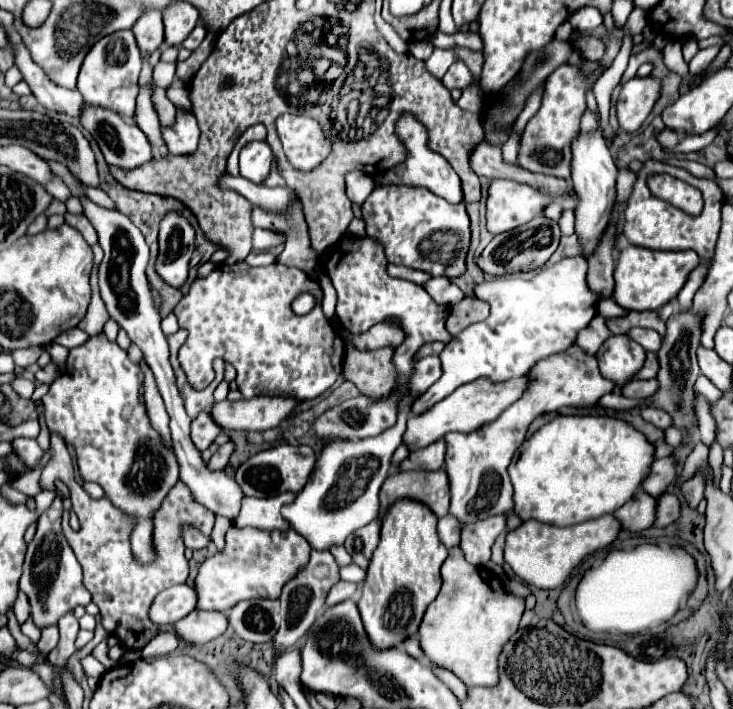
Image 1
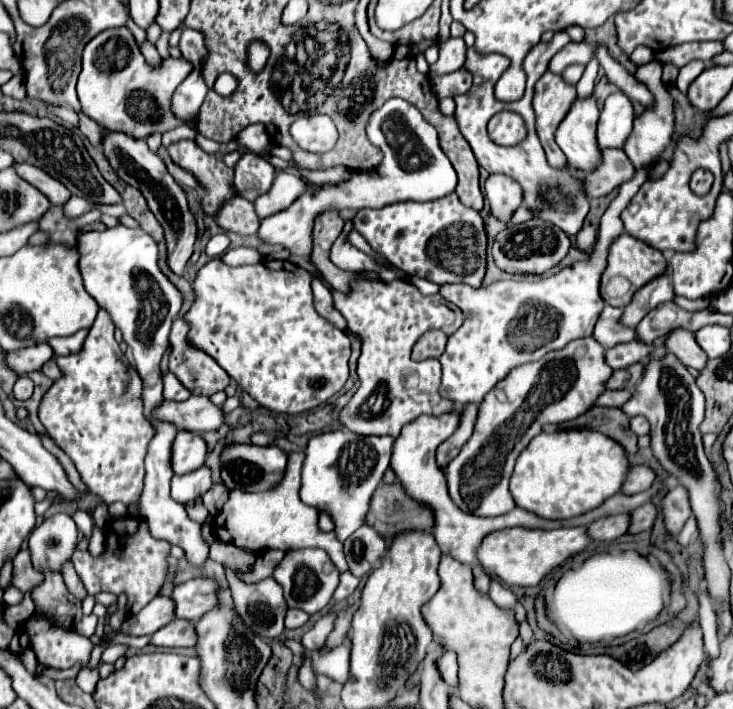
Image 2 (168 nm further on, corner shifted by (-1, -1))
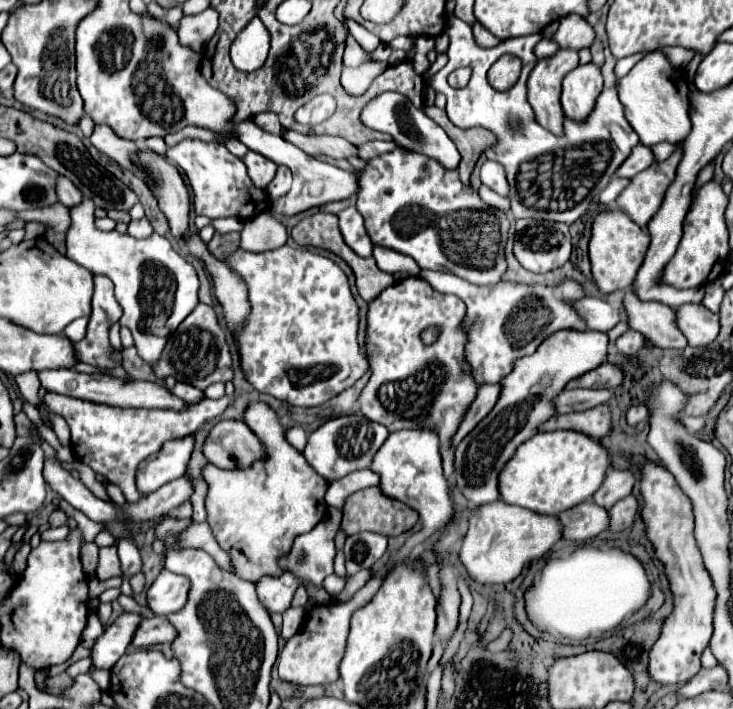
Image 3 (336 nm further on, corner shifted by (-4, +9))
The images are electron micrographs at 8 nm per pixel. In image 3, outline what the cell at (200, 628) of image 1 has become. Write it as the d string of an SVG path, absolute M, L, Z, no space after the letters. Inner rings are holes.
M155 615L151 619L141 621L131 645L149 647L149 645L157 645L157 643L171 643L175 639L175 635L177 635L177 631L173 629L173 625L169 625L169 621L165 617Z

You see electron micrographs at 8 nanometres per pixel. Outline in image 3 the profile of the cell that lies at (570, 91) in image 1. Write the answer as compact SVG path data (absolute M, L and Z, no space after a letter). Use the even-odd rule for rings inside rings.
M559 49L555 55L539 59L527 79L527 99L535 111L535 119L541 127L555 135L563 131L561 109L561 81L579 65L575 49Z

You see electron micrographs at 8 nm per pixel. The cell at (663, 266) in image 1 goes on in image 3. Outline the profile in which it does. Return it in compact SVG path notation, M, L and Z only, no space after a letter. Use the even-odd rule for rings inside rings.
M605 209L601 211L591 225L591 241L589 241L589 261L591 275L601 293L613 293L617 289L625 289L633 283L637 269L643 263L645 251L649 247L649 233L641 229L637 223L629 219L621 209Z

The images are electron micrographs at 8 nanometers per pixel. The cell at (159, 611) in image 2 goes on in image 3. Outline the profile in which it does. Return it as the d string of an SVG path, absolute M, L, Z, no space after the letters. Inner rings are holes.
M123 613L115 619L113 625L105 629L101 637L97 637L95 645L91 647L91 663L95 669L111 669L121 655L125 655L127 645L133 639L133 633L143 617L135 613Z

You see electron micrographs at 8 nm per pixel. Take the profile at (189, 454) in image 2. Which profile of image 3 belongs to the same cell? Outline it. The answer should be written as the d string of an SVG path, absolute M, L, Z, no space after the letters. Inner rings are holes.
M183 437L179 441L167 441L157 453L149 455L137 467L137 489L139 493L153 493L161 485L183 477L189 457L193 451L193 437Z

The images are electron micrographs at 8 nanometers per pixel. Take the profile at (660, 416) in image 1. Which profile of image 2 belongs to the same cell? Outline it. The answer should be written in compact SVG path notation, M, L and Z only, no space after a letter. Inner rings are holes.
M632 417L630 419L630 429L636 435L650 435L650 423L646 417Z

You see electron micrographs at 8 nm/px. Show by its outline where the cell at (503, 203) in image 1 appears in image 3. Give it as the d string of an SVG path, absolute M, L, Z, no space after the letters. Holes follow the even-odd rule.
M485 161L483 163L483 167L481 167L481 181L483 181L483 185L487 185L489 189L493 189L495 193L499 193L503 197L509 193L505 171L495 161Z

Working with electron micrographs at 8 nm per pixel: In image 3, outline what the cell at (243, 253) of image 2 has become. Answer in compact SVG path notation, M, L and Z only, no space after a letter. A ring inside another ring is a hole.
M269 211L253 217L245 223L241 231L241 249L245 251L269 251L287 243L287 229L285 225L275 219Z

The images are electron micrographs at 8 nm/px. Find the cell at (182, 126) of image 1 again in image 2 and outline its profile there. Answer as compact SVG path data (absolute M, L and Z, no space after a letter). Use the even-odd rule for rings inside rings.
M190 139L172 143L168 147L168 153L174 159L174 163L192 171L198 177L200 185L206 189L208 195L202 199L202 207L206 215L214 217L222 207L222 203L234 197L234 191L230 187L234 173L230 167L224 165L224 161L218 155L206 153L196 145L196 141Z

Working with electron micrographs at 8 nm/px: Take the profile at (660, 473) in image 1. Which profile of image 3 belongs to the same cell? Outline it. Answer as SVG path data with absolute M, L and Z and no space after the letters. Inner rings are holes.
M607 471L601 489L597 489L597 493L593 495L593 501L603 509L609 509L609 505L631 495L633 483L635 477L631 471Z

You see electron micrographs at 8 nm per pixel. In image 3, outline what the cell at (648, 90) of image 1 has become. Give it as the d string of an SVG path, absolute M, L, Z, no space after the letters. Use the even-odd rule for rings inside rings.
M451 17L447 23L445 33L449 35L451 43L447 49L449 63L431 79L435 91L447 97L447 115L449 119L461 127L485 127L491 129L499 143L485 151L487 159L493 159L505 167L505 175L509 181L509 195L511 201L511 215L515 219L545 219L545 221L561 221L561 223L575 223L581 215L589 209L595 197L609 185L611 177L621 167L621 161L629 157L633 147L639 143L637 133L631 129L623 115L623 105L617 97L615 89L603 89L593 113L581 123L575 119L565 119L563 135L555 137L535 121L535 113L527 101L527 77L537 57L533 55L533 47L541 41L541 35L527 35L501 41L493 49L483 49L475 43L471 25ZM513 53L523 61L523 71L515 87L509 91L495 91L487 83L487 69L493 65L501 55ZM459 67L471 67L471 79L465 87L453 89L447 83L451 71Z

